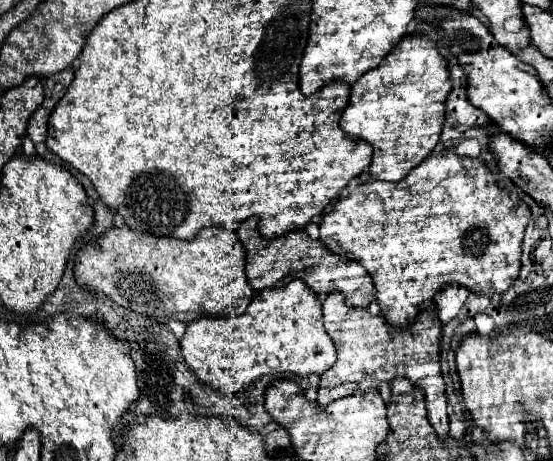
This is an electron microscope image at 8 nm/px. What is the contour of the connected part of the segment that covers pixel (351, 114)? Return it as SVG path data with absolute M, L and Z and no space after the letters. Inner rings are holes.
M408 35L396 45L386 61L364 73L350 91L348 107L342 113L340 129L364 139L374 149L370 177L378 181L402 181L436 147L444 125L444 101L452 89L448 61L436 51L436 43L418 35Z

